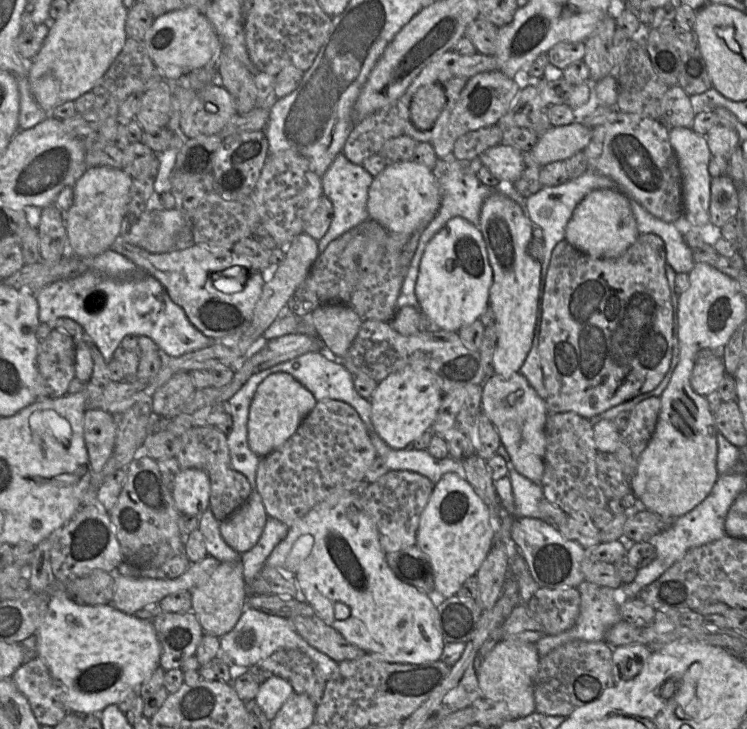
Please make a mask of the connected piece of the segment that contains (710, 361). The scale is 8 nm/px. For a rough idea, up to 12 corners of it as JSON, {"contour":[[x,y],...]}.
{"contour":[[720,355],[697,360],[691,387],[705,397],[717,391],[725,374]]}

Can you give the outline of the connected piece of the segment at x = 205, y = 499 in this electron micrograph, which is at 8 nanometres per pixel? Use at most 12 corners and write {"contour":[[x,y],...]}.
{"contour":[[180,469],[172,491],[182,515],[201,516],[210,504],[210,479]]}

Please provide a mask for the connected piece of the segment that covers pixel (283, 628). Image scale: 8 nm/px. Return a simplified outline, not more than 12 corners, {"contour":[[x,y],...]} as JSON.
{"contour":[[246,607],[220,638],[232,666],[299,649],[328,681],[338,663],[310,646],[289,618]]}

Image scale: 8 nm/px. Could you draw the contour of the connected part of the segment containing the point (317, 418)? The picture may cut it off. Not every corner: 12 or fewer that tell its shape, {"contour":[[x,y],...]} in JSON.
{"contour":[[317,402],[261,458],[256,491],[288,527],[352,493],[378,457],[357,411]]}

